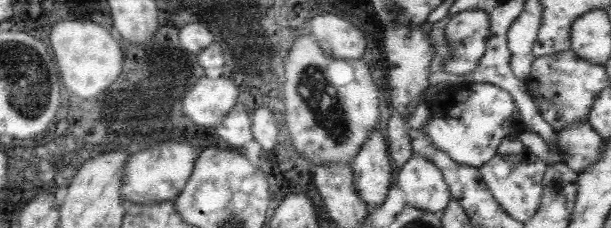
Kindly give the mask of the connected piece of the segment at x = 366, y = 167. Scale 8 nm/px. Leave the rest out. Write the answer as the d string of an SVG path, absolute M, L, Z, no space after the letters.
M374 126L351 163L354 188L369 207L379 208L392 185L392 163L388 157L384 135Z

